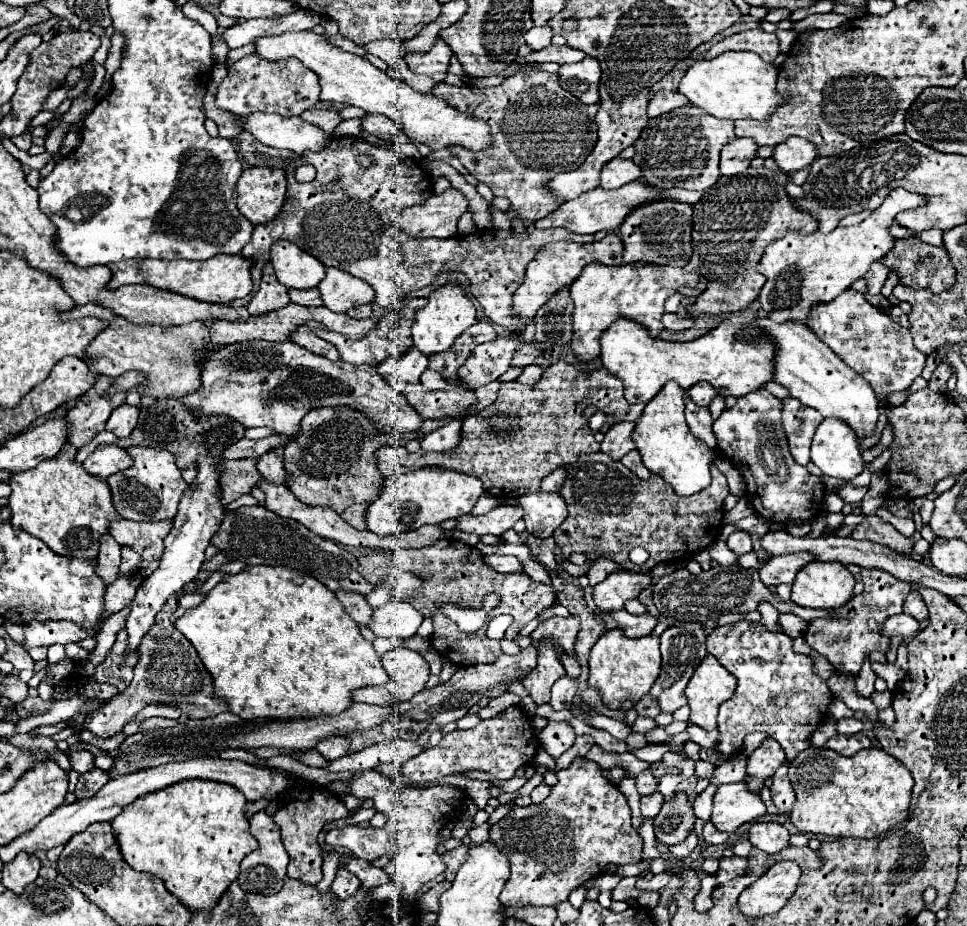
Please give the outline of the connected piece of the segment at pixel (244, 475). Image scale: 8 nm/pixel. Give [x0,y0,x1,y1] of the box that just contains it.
[219,460,259,506]

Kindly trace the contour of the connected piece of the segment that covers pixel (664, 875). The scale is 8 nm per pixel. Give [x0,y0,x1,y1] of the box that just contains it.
[637,872,673,890]

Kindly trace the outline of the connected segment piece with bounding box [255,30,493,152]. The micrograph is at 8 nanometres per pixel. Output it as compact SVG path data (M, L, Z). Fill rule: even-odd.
M309 30L293 32L293 34L287 32L285 36L261 38L259 42L255 42L255 46L257 46L257 54L265 56L267 60L287 60L289 56L299 58L309 70L313 70L319 76L321 100L359 106L367 114L383 114L399 122L405 134L413 142L427 144L431 150L457 144L471 152L481 152L489 148L493 142L489 134L489 124L485 120L479 120L467 112L459 112L433 94L415 92L407 84L399 80L391 80L383 70L375 68L369 60L355 56L351 52L343 52L341 48L331 46L323 36L317 36Z

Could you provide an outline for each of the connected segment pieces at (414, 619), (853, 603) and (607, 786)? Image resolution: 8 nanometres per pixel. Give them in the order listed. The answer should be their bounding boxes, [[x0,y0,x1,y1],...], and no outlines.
[[369,602,423,640],[805,568,911,676],[489,758,643,906]]

